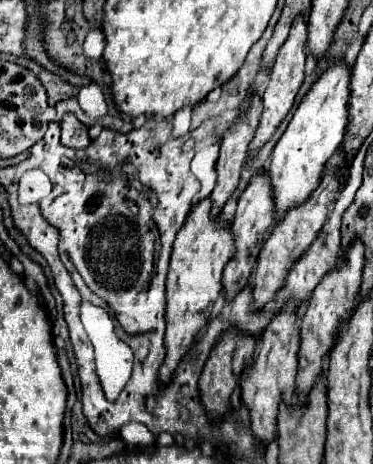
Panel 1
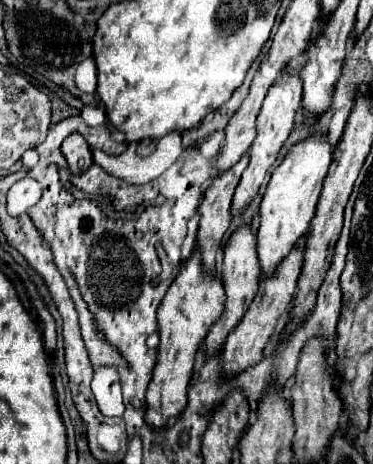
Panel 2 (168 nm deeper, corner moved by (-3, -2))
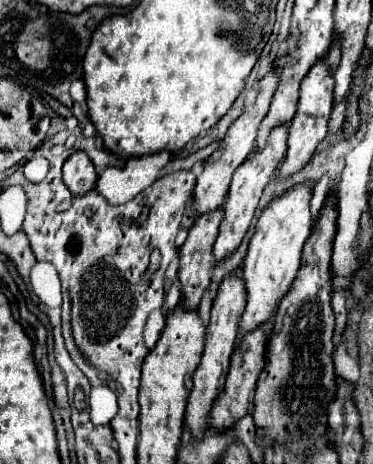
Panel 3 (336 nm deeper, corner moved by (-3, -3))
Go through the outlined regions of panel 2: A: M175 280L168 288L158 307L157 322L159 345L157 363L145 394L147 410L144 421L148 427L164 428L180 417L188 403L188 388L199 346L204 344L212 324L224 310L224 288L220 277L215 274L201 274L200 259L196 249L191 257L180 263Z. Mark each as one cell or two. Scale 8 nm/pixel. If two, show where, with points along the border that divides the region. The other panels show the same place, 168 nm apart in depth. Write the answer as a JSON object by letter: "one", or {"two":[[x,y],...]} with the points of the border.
{"A":"one"}

